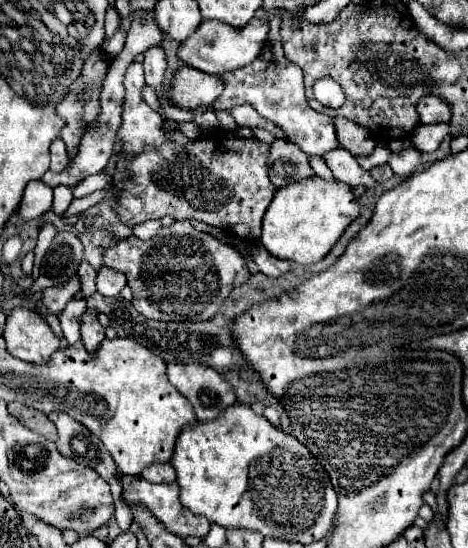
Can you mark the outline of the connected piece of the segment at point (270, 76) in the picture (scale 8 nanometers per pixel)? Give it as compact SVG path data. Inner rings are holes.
M273 17L269 21L269 35L267 43L261 47L259 59L269 59L267 69L235 69L221 75L221 81L225 83L223 93L215 101L215 109L231 109L237 105L251 105L263 119L275 123L283 129L285 137L299 145L307 155L325 155L327 151L335 149L337 135L333 129L333 119L329 115L321 115L315 109L307 105L305 93L303 93L303 73L293 63L285 63L281 53L277 53L279 47L279 23L281 17Z

